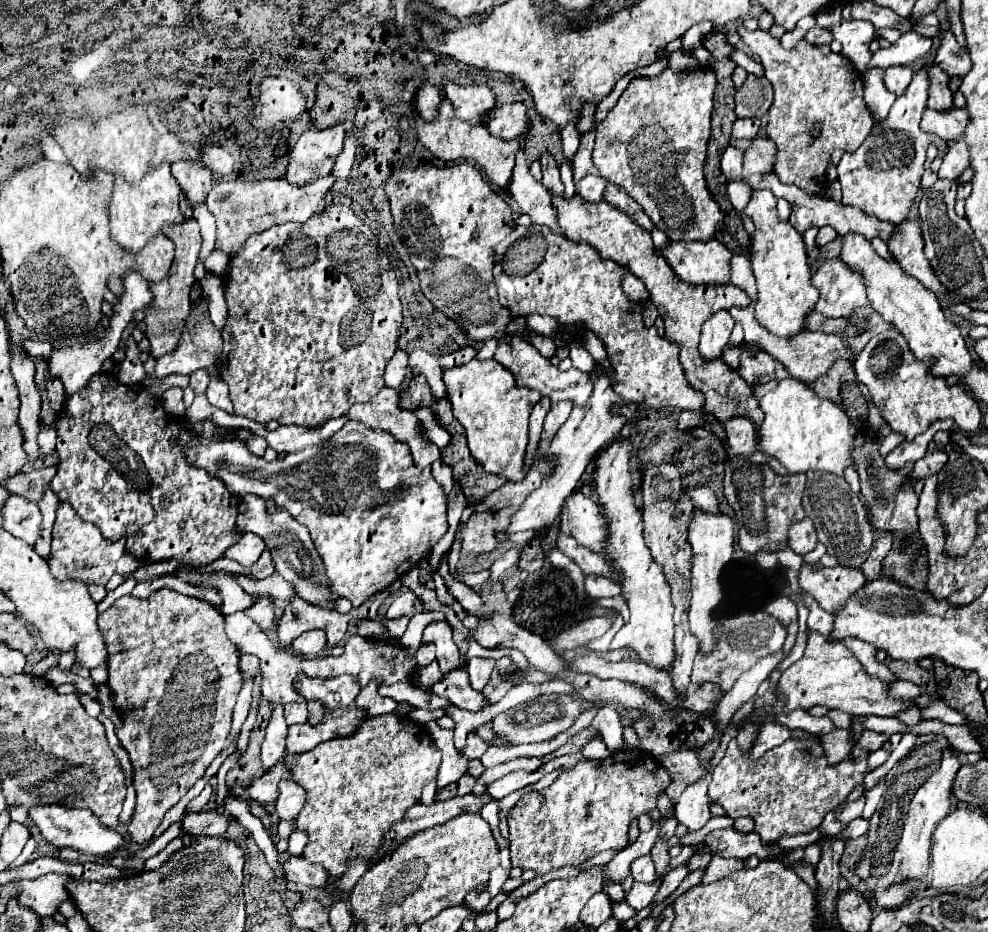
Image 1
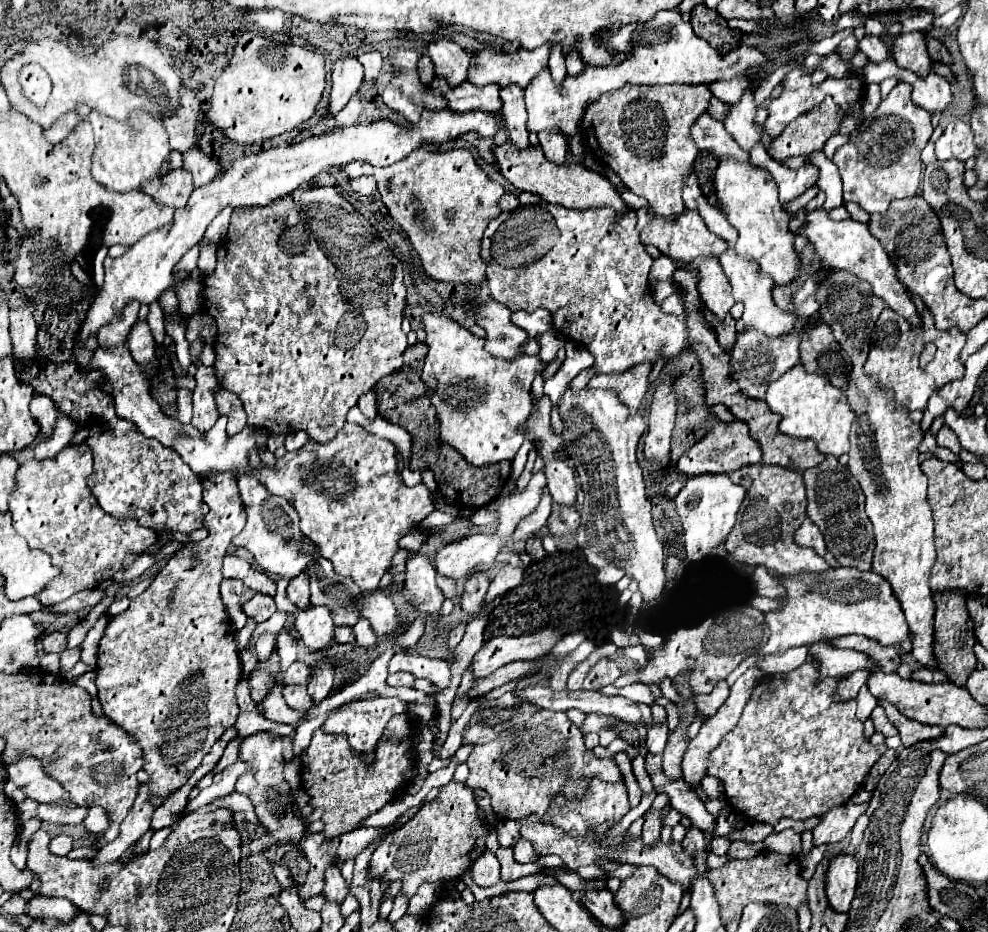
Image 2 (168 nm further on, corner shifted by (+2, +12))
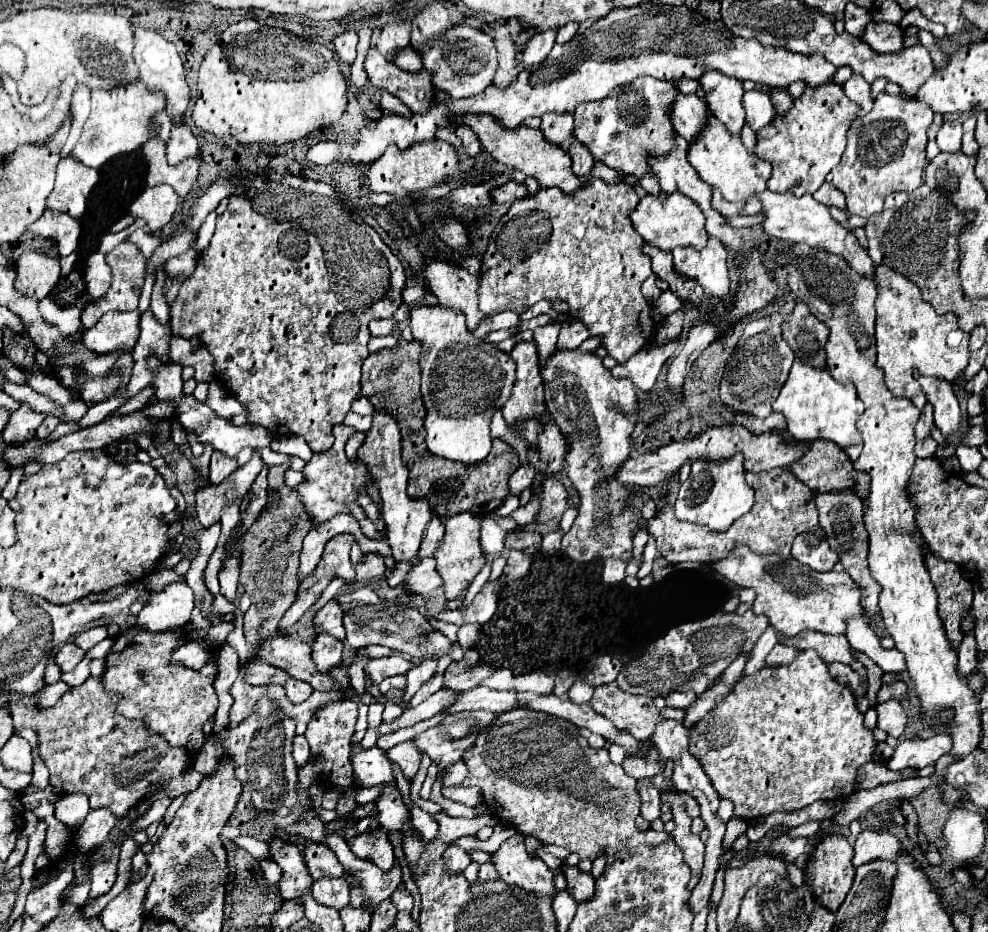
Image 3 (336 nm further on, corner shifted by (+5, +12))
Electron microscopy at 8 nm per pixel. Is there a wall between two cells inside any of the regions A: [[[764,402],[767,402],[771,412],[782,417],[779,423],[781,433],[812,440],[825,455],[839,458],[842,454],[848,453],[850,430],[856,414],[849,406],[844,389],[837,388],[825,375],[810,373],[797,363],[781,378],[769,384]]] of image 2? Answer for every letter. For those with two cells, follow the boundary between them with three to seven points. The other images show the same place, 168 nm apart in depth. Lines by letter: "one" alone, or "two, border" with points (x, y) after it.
A: one

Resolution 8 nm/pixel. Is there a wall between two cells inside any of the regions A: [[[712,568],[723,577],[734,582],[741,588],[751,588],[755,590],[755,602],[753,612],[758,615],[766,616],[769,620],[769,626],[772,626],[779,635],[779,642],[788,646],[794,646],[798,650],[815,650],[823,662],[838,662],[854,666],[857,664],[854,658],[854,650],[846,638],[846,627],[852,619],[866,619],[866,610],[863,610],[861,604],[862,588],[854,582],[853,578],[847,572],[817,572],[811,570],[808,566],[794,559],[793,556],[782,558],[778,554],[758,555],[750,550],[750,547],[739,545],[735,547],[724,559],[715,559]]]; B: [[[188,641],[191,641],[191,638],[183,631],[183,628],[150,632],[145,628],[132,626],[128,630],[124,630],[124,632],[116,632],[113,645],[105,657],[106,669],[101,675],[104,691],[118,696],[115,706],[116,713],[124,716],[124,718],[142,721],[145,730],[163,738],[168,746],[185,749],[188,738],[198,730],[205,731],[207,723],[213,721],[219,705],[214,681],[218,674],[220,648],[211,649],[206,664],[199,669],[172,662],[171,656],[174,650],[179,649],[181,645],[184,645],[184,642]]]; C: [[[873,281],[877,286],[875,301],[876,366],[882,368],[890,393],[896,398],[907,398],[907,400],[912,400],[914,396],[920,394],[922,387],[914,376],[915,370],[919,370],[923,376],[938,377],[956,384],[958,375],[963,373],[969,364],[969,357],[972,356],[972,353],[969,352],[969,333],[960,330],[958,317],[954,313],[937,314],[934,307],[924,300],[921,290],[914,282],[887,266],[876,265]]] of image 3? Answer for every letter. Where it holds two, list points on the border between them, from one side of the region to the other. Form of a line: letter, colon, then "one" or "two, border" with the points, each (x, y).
A: two, border (844, 634), (822, 633), (817, 630), (806, 629), (790, 637), (786, 635), (779, 636)
B: one
C: one

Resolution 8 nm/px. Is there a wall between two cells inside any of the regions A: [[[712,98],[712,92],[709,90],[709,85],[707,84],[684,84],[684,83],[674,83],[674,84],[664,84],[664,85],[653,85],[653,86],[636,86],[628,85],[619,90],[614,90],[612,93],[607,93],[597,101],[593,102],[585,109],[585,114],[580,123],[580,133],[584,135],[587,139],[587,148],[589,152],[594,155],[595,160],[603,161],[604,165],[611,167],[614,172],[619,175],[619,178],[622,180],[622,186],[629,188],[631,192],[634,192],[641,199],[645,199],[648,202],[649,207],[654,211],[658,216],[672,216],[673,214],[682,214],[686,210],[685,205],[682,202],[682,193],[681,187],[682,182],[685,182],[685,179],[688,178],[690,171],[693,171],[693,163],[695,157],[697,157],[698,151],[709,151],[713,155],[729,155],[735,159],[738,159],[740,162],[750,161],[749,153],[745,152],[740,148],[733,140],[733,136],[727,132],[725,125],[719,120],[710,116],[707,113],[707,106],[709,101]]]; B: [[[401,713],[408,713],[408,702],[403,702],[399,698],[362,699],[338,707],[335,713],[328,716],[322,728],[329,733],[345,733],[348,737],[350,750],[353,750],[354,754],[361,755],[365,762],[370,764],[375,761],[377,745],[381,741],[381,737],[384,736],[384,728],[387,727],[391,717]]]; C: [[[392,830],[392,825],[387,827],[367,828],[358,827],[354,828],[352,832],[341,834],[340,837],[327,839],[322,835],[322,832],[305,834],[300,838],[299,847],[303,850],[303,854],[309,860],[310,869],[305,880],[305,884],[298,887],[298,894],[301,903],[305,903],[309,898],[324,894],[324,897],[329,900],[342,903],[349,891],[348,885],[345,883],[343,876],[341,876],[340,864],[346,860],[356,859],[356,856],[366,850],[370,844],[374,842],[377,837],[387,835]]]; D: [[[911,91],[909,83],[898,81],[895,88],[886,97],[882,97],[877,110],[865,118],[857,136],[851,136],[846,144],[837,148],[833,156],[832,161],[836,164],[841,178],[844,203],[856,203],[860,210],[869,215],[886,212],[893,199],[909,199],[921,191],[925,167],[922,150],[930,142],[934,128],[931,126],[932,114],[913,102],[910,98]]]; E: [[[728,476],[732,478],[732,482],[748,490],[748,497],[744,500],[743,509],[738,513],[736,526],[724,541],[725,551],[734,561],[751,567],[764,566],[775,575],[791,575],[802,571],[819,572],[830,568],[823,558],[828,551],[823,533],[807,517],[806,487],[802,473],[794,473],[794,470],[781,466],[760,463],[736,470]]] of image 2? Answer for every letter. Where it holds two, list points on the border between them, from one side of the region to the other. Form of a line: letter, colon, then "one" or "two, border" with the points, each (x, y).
A: two, border (706, 111), (703, 111), (694, 120), (689, 130), (689, 136), (699, 149)
B: one
C: two, border (339, 864), (330, 862), (324, 868), (322, 893)
D: one
E: two, border (807, 519), (793, 533), (794, 540), (803, 547), (811, 548), (822, 558)

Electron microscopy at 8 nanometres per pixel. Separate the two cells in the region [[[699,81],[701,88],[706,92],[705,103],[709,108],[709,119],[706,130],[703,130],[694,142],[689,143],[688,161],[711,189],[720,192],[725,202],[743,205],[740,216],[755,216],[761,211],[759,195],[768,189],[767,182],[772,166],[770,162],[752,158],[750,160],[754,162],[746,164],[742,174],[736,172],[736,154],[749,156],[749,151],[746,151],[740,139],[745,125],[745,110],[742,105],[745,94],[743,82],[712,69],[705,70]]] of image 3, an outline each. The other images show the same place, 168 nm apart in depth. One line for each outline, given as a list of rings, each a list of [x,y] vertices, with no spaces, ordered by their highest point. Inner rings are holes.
[[[712,69],[705,70],[699,81],[706,92],[705,103],[709,113],[712,113],[730,134],[742,135],[745,125],[743,82]]]
[[[709,113],[708,125],[694,142],[689,143],[687,154],[688,161],[696,169],[700,178],[711,189],[717,189],[725,202],[741,203],[743,205],[740,216],[755,216],[761,211],[761,199],[759,195],[768,189],[767,182],[771,176],[772,166],[770,162],[752,158],[754,162],[746,164],[742,174],[736,172],[736,154],[749,156],[740,135],[732,135],[726,127],[718,121],[712,113]]]

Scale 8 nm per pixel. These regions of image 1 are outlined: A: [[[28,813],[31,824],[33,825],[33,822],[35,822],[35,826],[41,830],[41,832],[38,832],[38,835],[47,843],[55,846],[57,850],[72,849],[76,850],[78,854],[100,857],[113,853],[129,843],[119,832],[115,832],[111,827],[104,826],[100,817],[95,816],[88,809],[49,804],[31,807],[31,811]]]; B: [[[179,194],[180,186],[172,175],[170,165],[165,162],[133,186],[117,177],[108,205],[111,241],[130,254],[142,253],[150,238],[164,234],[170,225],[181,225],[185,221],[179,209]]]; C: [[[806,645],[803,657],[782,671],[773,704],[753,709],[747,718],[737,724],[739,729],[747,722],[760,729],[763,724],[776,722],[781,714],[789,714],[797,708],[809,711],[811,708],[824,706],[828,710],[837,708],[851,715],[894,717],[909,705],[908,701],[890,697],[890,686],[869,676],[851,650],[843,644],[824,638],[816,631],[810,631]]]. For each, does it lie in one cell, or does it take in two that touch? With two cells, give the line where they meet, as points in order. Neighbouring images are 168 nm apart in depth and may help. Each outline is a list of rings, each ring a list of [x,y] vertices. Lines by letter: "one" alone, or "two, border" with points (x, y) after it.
A: one
B: one
C: one

